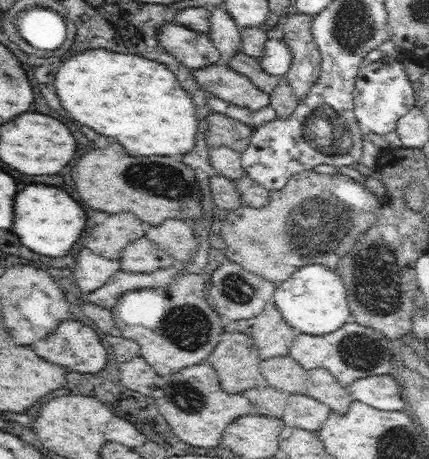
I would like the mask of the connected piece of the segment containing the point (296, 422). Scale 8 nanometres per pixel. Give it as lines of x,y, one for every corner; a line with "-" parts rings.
293,393
287,398
282,423
285,427
317,432
331,412
331,407
328,404
319,402
307,394

